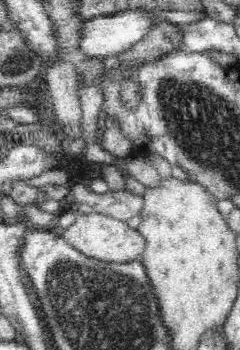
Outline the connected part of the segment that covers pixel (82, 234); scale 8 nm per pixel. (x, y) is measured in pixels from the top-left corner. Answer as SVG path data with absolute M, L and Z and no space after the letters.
M75 213L75 222L64 229L61 237L82 254L90 258L101 259L102 262L132 262L140 259L144 252L146 239L137 231L128 226L127 222L111 218L108 215L98 213L79 214Z

